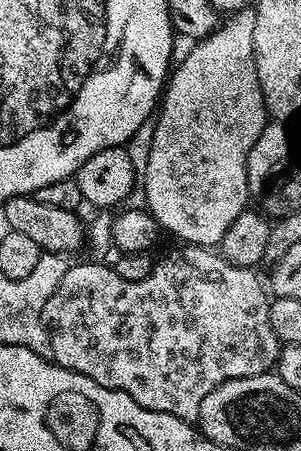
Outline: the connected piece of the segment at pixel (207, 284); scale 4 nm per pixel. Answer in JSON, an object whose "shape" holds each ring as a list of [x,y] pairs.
{"shape":[[[184,243],[176,248],[180,249],[166,254],[161,261],[159,258],[153,264],[150,275],[146,275],[146,279],[137,281],[122,279],[122,275],[118,275],[115,268],[109,266],[107,269],[104,265],[69,264],[66,275],[62,275],[62,283],[58,283],[58,287],[54,287],[54,295],[50,295],[50,299],[46,299],[44,324],[48,327],[52,344],[51,360],[55,361],[57,365],[66,367],[70,371],[78,371],[82,375],[94,379],[94,383],[102,383],[102,387],[110,387],[130,395],[130,399],[137,401],[143,409],[169,413],[183,421],[196,423],[200,420],[202,399],[206,399],[206,395],[210,395],[210,391],[214,391],[214,387],[218,387],[230,379],[242,379],[269,372],[275,366],[276,358],[280,355],[282,342],[274,335],[274,327],[270,327],[270,293],[265,282],[264,285],[260,282],[255,268],[243,269],[237,265],[231,265],[212,247]]]}

